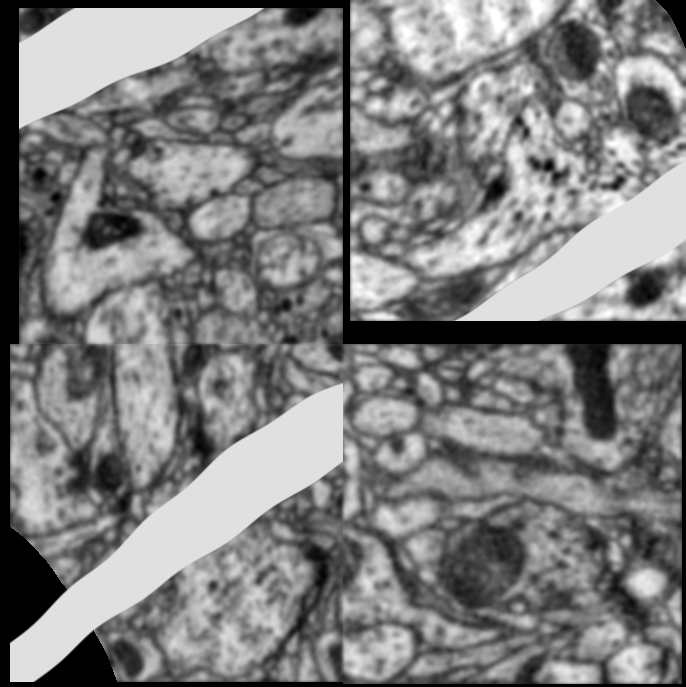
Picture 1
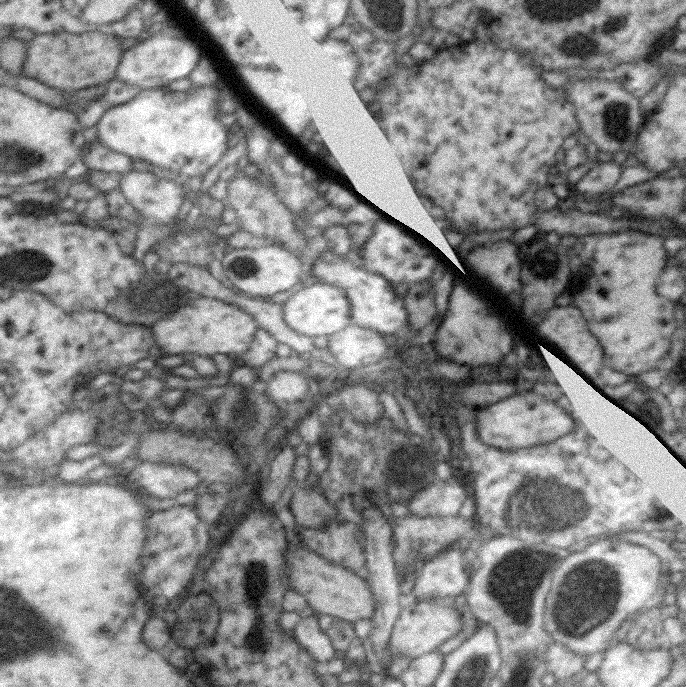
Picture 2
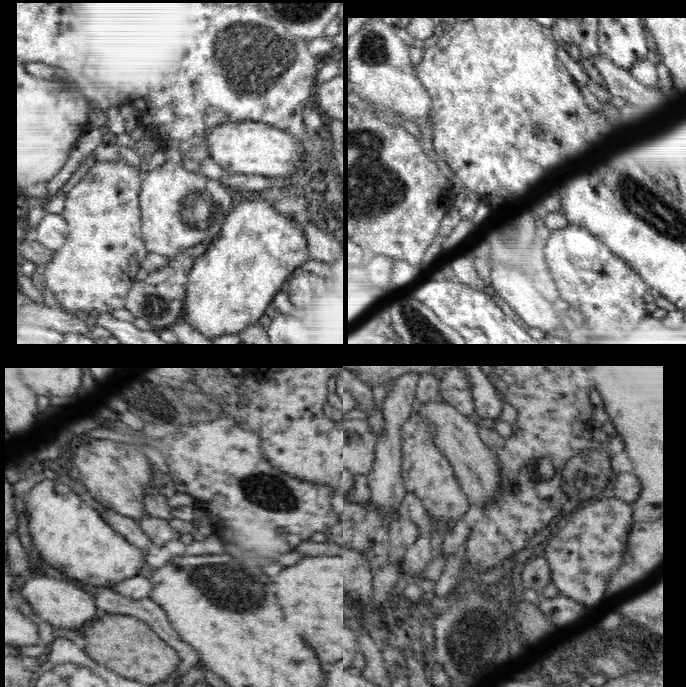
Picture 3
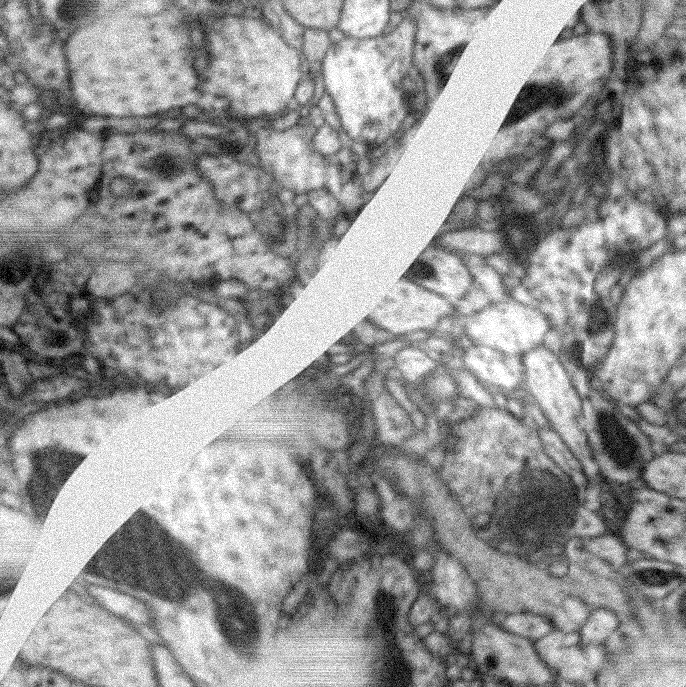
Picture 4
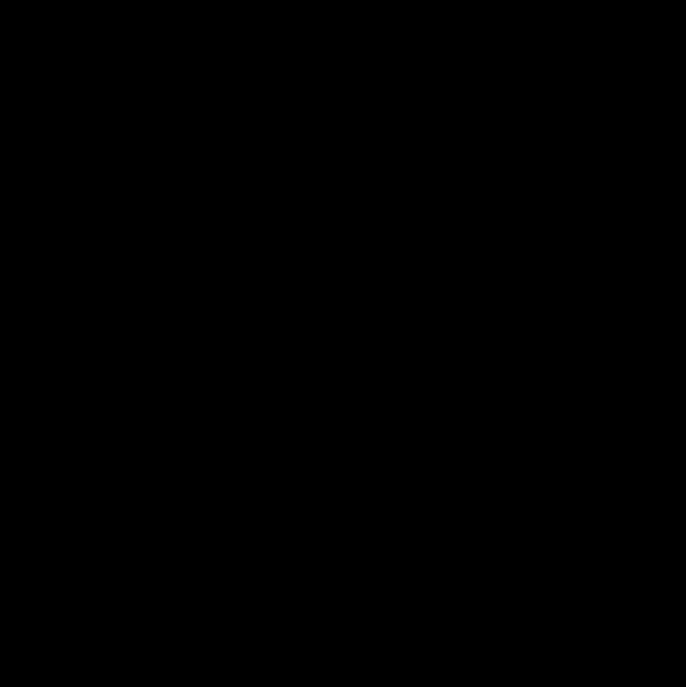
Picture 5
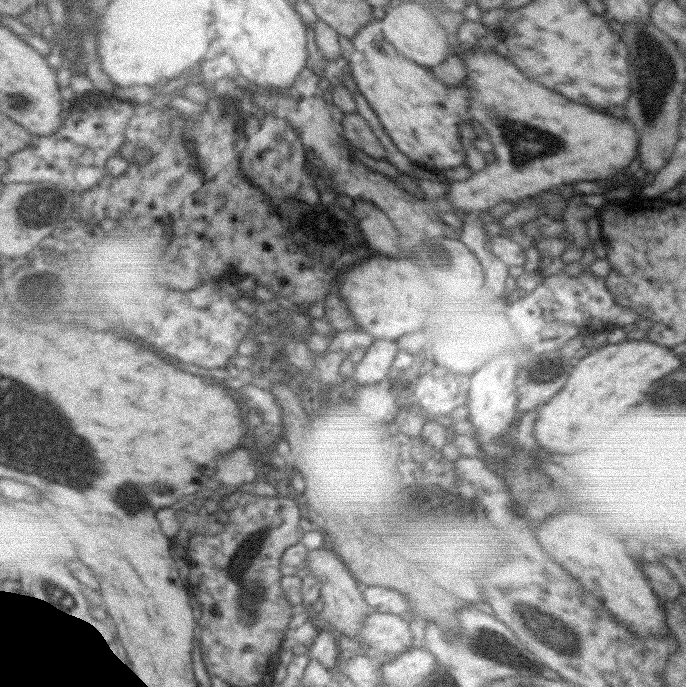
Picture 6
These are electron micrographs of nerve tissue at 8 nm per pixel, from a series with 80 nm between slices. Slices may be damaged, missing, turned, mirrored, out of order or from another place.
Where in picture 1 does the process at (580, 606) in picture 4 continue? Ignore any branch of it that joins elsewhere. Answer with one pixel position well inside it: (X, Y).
(379, 415)

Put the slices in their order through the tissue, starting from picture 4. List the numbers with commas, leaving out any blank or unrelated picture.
4, 6, 1, 2, 3

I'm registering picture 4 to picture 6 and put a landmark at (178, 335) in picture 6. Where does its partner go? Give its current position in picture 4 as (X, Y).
(173, 363)

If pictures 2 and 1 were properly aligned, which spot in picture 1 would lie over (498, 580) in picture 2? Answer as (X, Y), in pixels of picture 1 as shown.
(343, 469)

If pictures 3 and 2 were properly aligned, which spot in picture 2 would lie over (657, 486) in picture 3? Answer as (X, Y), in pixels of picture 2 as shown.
(124, 647)

